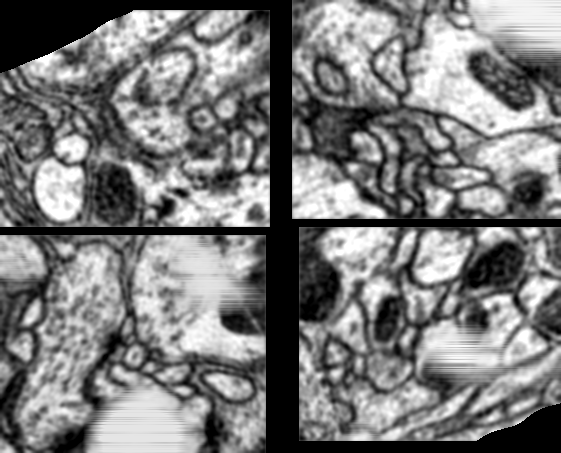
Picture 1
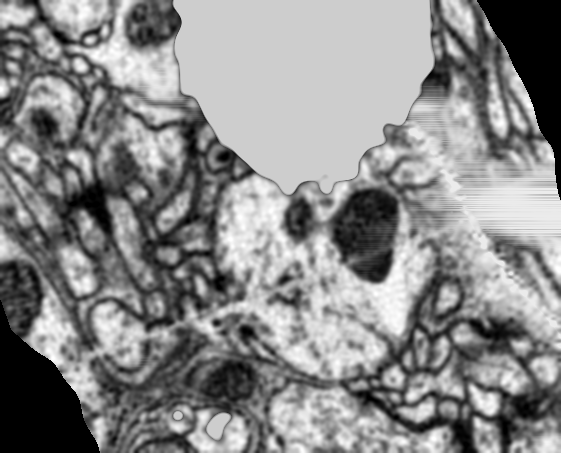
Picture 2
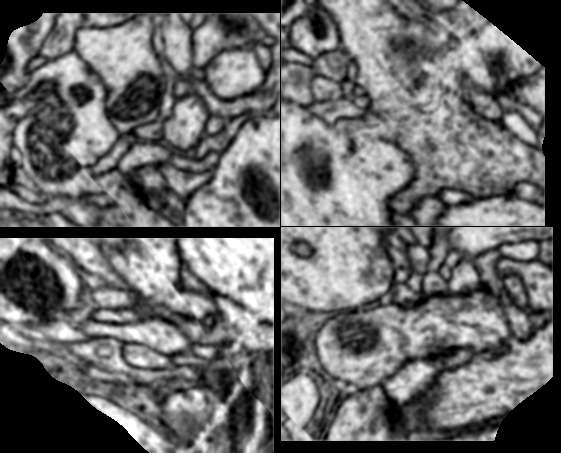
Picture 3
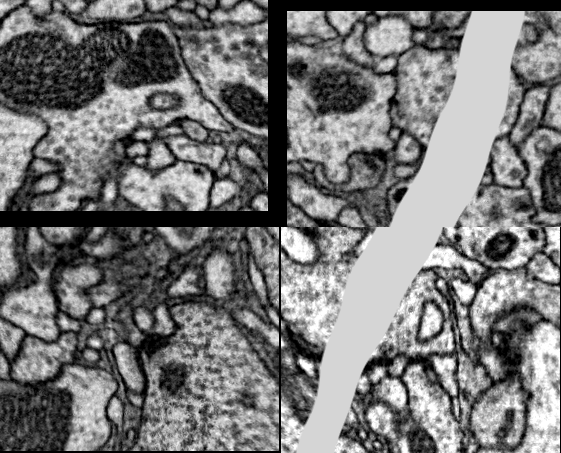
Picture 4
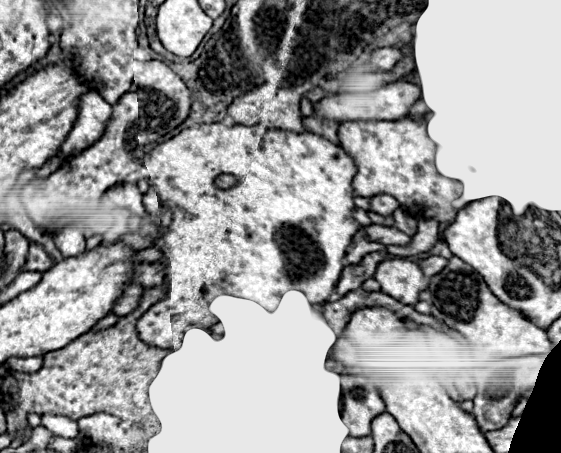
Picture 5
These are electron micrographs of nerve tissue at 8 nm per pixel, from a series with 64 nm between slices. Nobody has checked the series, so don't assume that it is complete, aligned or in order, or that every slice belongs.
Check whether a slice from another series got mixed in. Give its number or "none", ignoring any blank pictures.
4

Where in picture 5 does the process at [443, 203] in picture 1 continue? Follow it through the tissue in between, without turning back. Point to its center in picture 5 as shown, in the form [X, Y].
[401, 279]

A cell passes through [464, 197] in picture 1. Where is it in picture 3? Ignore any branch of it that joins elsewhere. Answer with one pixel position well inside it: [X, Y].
[177, 48]

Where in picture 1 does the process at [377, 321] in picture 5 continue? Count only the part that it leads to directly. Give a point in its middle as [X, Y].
[443, 252]

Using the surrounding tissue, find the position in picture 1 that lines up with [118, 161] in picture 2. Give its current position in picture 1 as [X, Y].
[337, 26]

